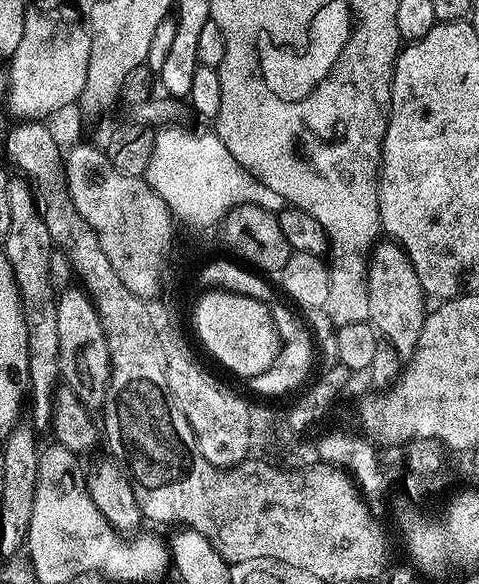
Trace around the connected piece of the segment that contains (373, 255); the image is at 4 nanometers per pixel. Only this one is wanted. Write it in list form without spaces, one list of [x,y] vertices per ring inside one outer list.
[[[392,239],[378,240],[367,257],[367,295],[369,296],[369,321],[374,330],[381,334],[395,347],[395,351],[408,359],[419,343],[419,335],[423,331],[423,323],[427,316],[425,288],[419,283],[419,275],[415,275],[415,267],[404,249]]]

